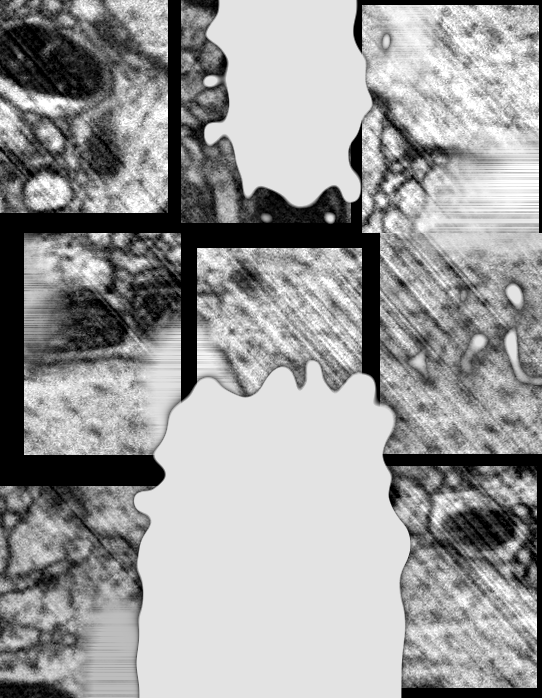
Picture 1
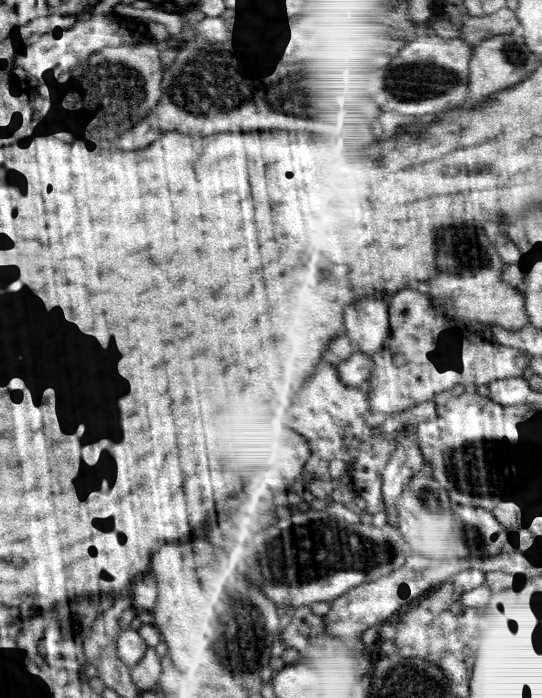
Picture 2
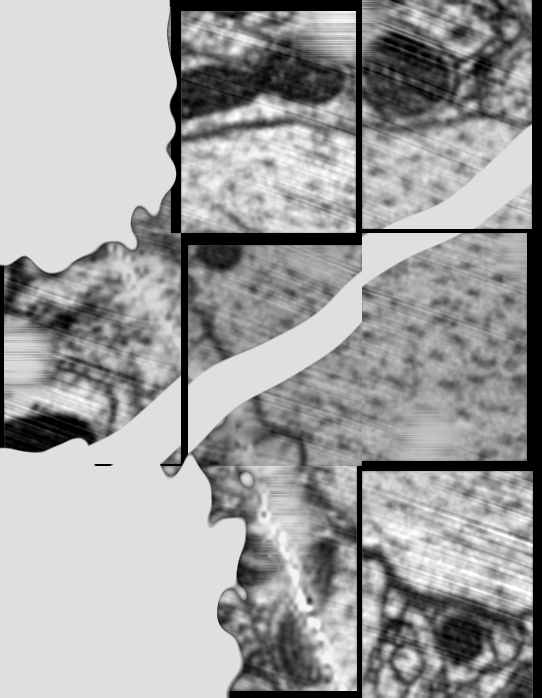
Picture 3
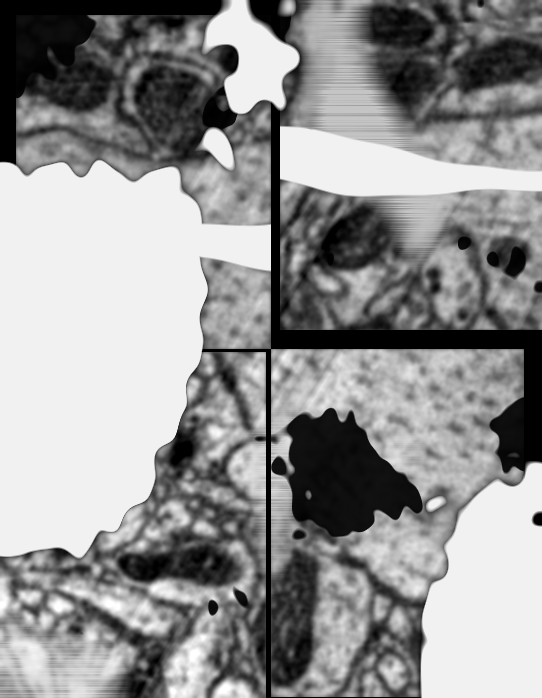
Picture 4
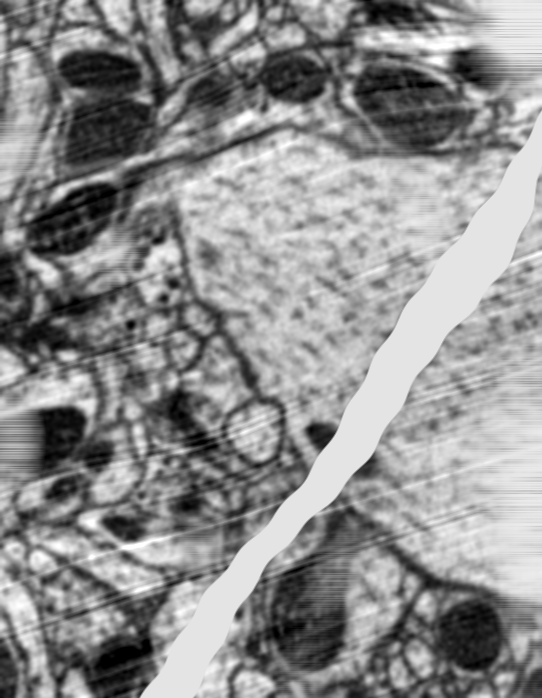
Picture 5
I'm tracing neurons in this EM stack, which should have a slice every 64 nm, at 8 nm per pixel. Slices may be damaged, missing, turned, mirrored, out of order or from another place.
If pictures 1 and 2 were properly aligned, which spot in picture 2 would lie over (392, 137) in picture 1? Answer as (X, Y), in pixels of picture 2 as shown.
(148, 590)

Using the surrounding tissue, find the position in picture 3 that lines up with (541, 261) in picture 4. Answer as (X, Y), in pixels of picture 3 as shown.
(252, 261)

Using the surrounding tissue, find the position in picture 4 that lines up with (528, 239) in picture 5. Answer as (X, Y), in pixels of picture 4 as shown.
(252, 219)

